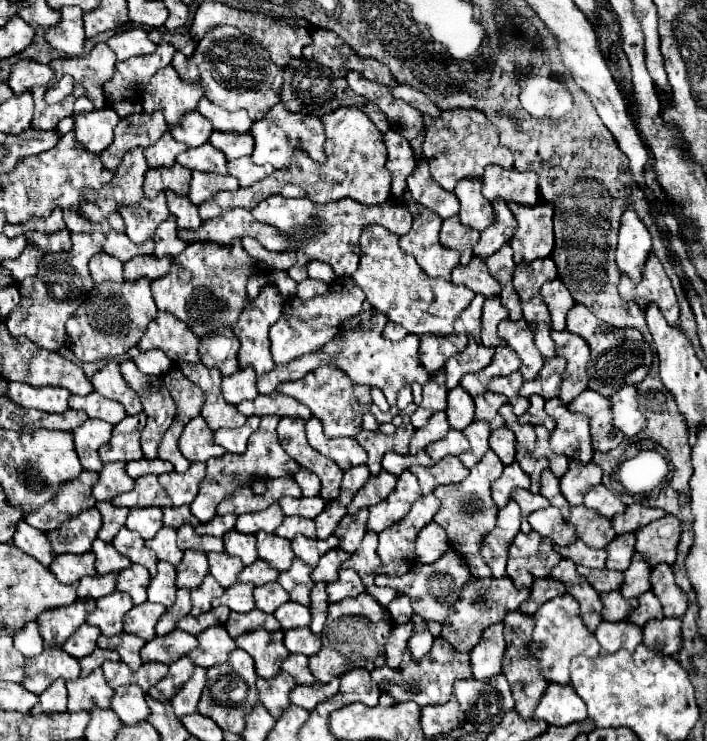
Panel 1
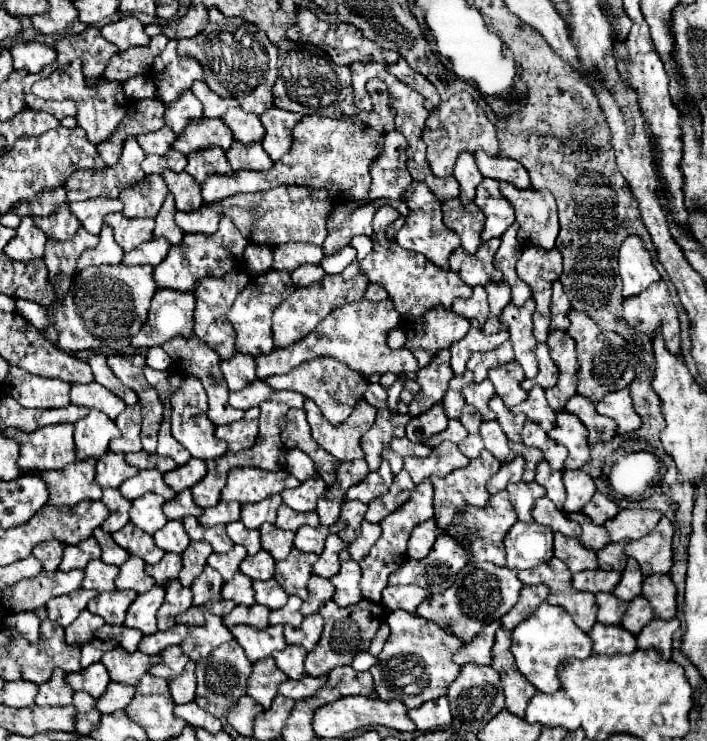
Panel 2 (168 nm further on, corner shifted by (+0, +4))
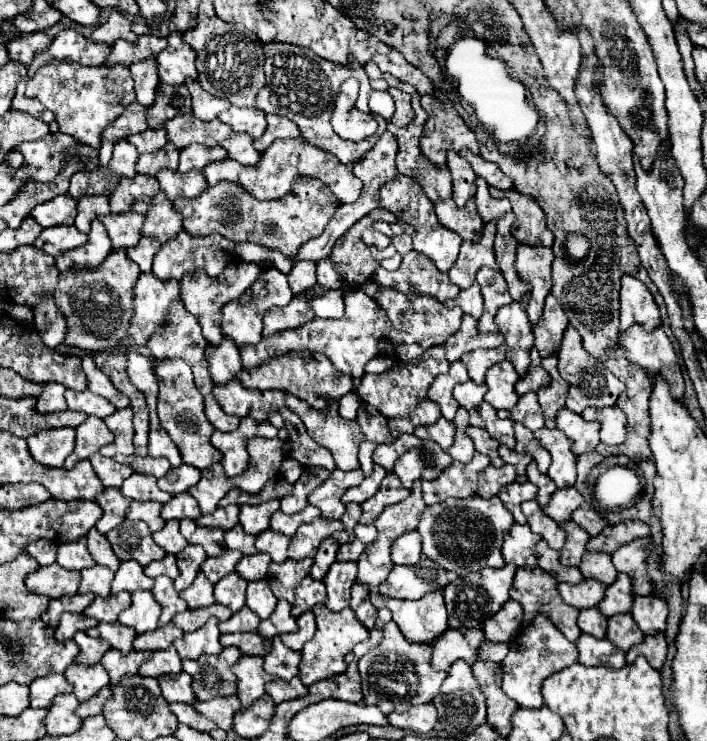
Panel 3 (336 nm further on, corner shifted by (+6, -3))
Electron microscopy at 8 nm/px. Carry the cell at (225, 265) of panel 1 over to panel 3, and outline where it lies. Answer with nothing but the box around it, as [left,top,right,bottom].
[152,231,234,281]

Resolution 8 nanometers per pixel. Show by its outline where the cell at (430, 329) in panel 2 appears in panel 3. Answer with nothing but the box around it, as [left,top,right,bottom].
[376,285,464,361]

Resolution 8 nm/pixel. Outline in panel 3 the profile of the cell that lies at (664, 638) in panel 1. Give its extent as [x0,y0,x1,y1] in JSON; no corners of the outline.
[626,633,668,669]

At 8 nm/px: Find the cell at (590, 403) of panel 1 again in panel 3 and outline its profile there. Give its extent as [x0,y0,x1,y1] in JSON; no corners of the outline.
[556,409,600,457]

